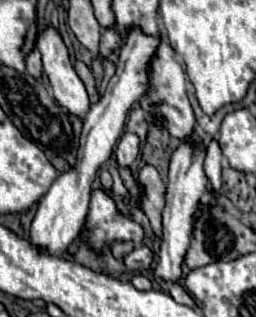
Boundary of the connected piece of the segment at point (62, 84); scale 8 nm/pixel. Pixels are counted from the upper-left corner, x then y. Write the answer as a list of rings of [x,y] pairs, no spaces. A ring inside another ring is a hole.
[[[45,28],[37,38],[37,50],[43,56],[43,72],[49,78],[57,106],[83,120],[89,110],[89,98],[59,32],[55,28]]]

